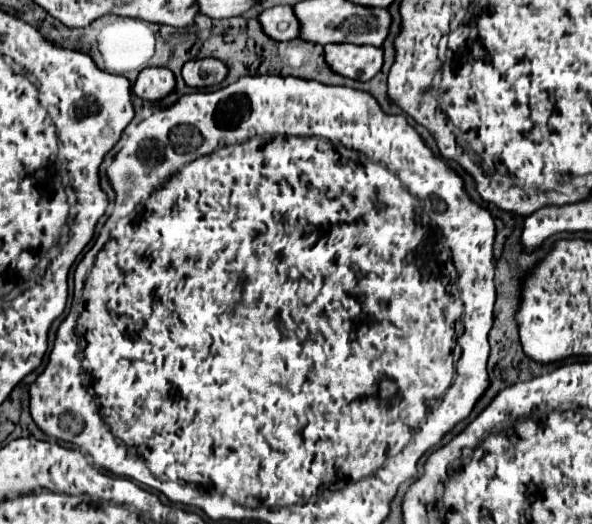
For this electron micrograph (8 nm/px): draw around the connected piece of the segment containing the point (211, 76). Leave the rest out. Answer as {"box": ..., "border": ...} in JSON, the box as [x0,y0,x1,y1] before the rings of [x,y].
{"box":[183,59,227,87],"border":[[[197,59],[197,61],[187,61],[183,65],[183,81],[189,87],[209,87],[217,85],[225,79],[227,67],[219,63],[219,59]]]}

